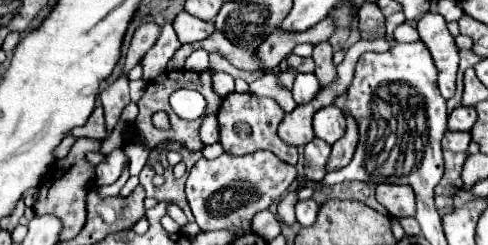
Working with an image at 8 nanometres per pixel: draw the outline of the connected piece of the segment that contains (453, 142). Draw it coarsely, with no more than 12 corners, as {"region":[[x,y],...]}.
{"region":[[446,131],[442,149],[466,151],[470,133]]}

